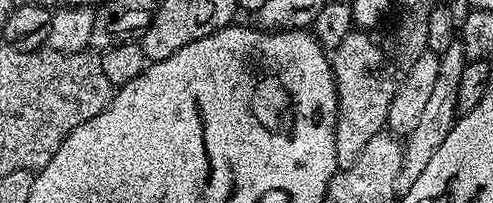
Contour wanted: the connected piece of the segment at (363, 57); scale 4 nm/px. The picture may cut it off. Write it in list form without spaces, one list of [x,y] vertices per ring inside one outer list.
[[[409,18],[405,22],[406,34],[398,36],[394,42],[380,42],[377,38],[372,38],[372,33],[361,28],[354,28],[349,31],[339,44],[339,48],[331,51],[331,61],[333,63],[333,75],[335,76],[335,88],[337,89],[337,123],[335,124],[335,160],[340,169],[346,170],[359,160],[359,155],[363,153],[363,148],[370,142],[371,136],[375,136],[380,130],[386,129],[391,110],[391,100],[395,100],[395,92],[403,84],[403,80],[409,71],[409,65],[419,53],[422,45],[425,28],[422,19]]]

